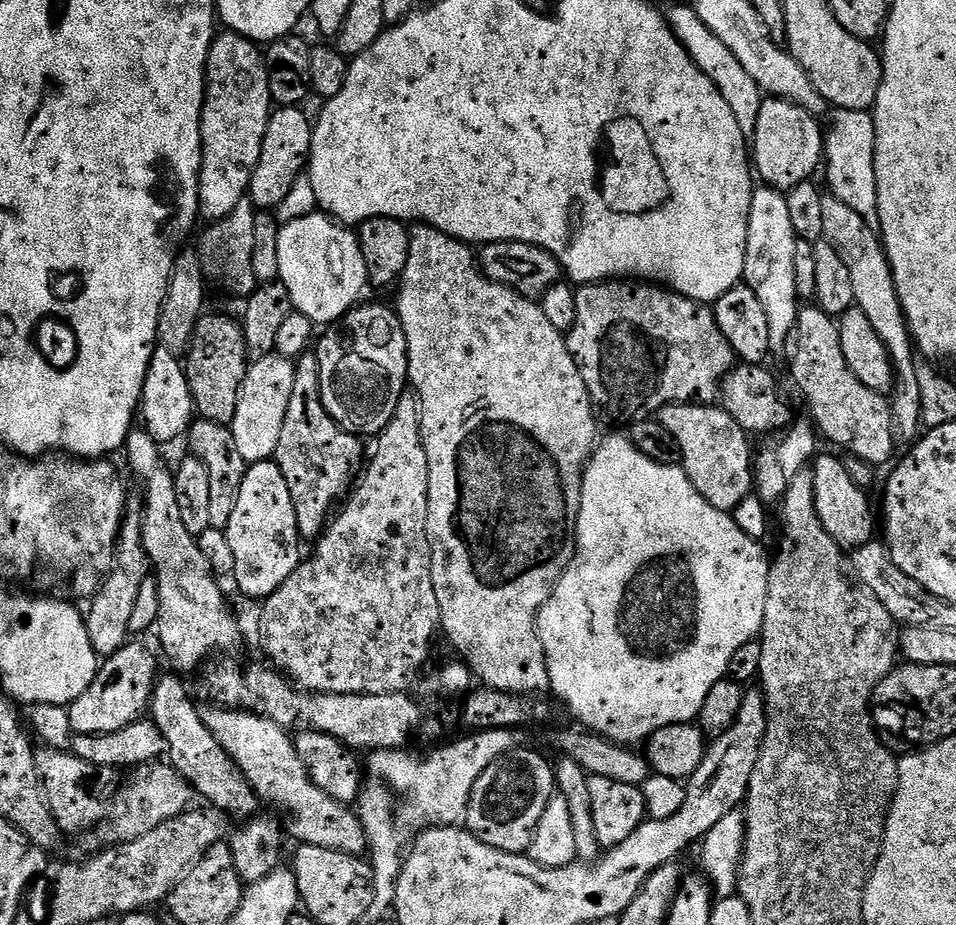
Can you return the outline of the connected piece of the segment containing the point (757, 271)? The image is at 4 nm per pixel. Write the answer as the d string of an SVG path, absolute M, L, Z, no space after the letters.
M767 186L757 187L750 202L743 283L747 284L750 290L754 290L754 294L758 294L758 302L762 302L766 322L770 322L770 342L776 350L784 343L789 343L796 330L796 315L802 307L794 282L796 242L796 231L790 223L790 210L786 207L785 193Z

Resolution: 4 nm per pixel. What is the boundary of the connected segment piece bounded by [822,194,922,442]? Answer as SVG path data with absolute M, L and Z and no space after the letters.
M825 194L822 198L822 230L826 243L834 246L834 250L838 250L843 264L850 270L856 299L855 307L860 308L862 314L866 314L870 326L874 326L874 334L882 338L892 359L894 373L894 387L890 393L892 426L896 429L896 435L901 441L915 441L922 428L918 381L915 373L918 356L914 351L914 342L908 330L908 324L904 321L904 311L894 286L892 267L884 252L884 242L880 239L877 229L868 228L866 222L862 222L861 216L854 210L850 210L850 206L846 206L846 202L842 202L831 194Z

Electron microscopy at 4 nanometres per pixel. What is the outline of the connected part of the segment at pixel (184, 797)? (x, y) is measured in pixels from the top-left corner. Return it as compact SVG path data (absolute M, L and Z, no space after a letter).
M167 762L139 765L131 769L129 776L132 777L129 780L127 777L123 781L122 787L115 797L114 807L110 812L110 822L105 823L99 831L92 834L97 834L97 836L89 835L87 837L92 850L99 849L101 846L129 844L132 840L142 838L147 832L154 830L154 826L162 826L162 822L189 811L190 805L193 803L193 801L191 802L194 800L192 788Z

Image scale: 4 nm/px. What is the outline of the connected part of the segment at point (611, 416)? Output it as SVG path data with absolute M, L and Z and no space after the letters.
M601 282L599 284L585 284L576 288L578 312L574 318L572 328L568 329L566 339L568 349L582 374L582 382L586 382L586 390L592 399L592 407L601 421L609 420L612 424L631 426L638 420L655 417L661 408L667 404L710 404L715 405L720 395L720 384L724 375L737 363L734 350L726 338L722 338L722 330L718 330L715 311L709 305L700 304L697 300L686 298L682 294L673 292L671 288L651 282Z

